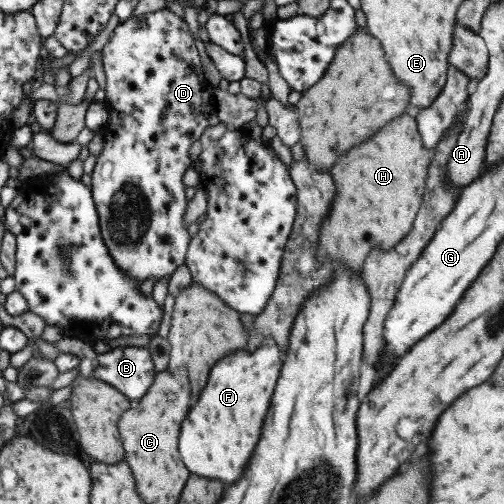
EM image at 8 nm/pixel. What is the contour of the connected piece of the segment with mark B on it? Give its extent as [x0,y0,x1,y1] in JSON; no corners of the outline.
[79,347,155,403]

